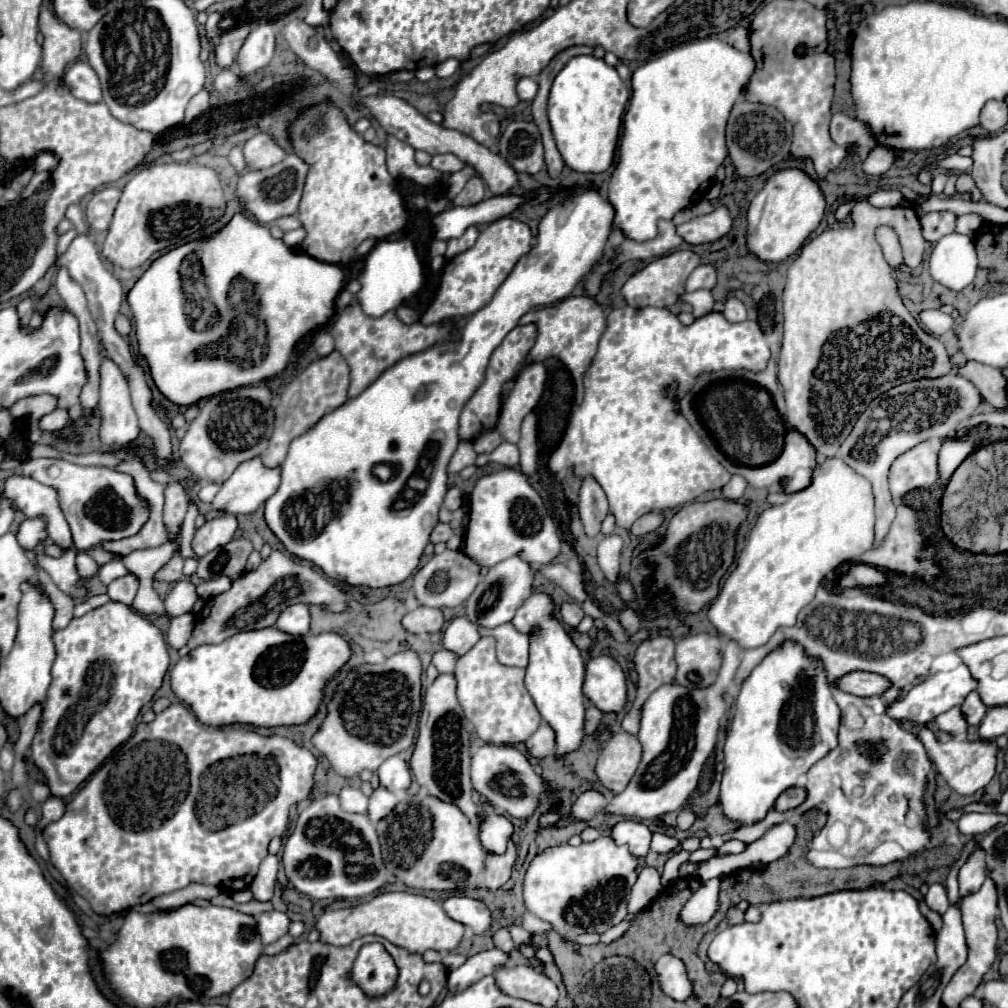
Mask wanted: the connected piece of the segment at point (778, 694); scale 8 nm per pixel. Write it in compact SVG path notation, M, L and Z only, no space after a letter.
M783 641L773 649L741 683L737 703L731 713L731 725L725 739L725 771L721 781L721 809L737 825L751 825L767 815L775 799L795 785L797 777L807 773L819 759L831 753L839 743L841 711L831 695L825 665L819 657L809 657L797 641Z

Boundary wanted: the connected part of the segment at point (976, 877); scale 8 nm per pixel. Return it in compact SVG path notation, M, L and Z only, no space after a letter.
M975 847L967 861L961 865L959 869L959 891L961 891L961 897L967 895L967 893L973 893L981 887L981 883L985 881L987 877L987 863L985 863L985 849L981 847Z

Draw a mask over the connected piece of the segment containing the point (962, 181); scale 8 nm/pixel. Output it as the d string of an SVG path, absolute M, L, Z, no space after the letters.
M963 173L963 175L957 179L957 193L969 193L969 195L971 195L971 201L979 201L979 199L983 197L981 191L977 189L973 177L967 175L967 173Z

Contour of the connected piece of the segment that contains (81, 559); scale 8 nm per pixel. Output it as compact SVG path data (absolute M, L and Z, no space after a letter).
M85 553L77 555L77 573L81 575L81 579L89 581L91 577L97 575L97 571L99 571L99 565L89 555L85 555Z

